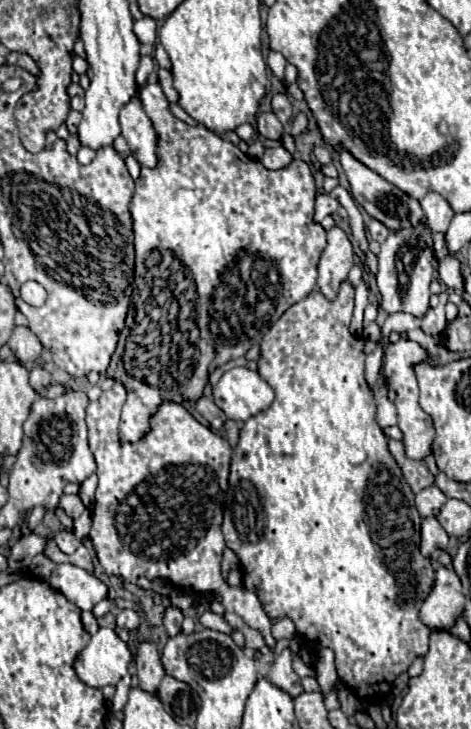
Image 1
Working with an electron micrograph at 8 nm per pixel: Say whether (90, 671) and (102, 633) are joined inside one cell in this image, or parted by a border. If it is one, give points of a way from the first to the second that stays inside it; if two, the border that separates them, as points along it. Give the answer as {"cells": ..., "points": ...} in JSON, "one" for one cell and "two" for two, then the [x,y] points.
{"cells":"one","points":[[92,654]]}

